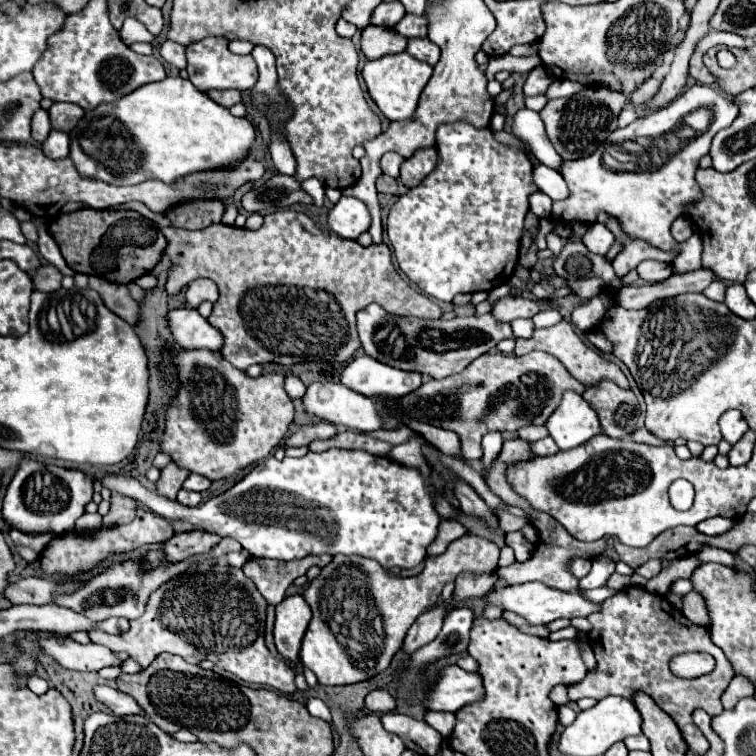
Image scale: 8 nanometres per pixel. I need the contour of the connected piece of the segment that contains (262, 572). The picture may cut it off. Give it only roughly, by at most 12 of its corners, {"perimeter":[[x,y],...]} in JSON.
{"perimeter":[[330,555],[272,561],[254,557],[242,569],[270,605],[284,599],[288,585]]}

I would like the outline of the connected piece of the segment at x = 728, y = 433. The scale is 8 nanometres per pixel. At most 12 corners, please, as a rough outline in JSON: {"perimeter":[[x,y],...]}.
{"perimeter":[[740,411],[720,417],[722,437],[734,445],[748,431]]}

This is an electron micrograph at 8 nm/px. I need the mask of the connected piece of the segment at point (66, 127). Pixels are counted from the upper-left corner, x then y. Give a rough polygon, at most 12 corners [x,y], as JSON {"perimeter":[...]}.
{"perimeter":[[56,101],[48,109],[52,129],[68,133],[84,115],[74,103]]}

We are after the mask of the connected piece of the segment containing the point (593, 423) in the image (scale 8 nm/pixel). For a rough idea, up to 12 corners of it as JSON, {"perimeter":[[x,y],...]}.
{"perimeter":[[564,393],[546,423],[560,449],[600,433],[596,411]]}

